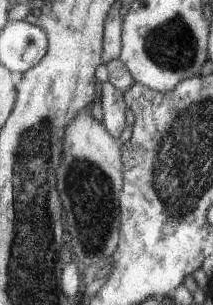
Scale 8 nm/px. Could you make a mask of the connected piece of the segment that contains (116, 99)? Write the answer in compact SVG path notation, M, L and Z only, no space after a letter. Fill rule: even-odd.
M109 81L99 83L101 90L101 108L103 116L101 122L105 130L115 141L119 141L126 127L126 105L123 92L116 89Z

